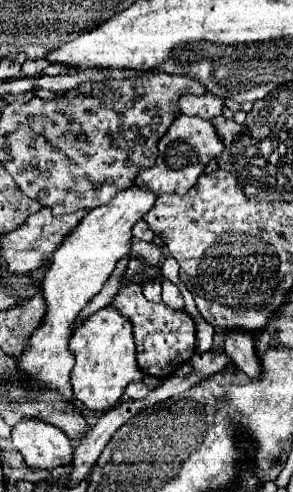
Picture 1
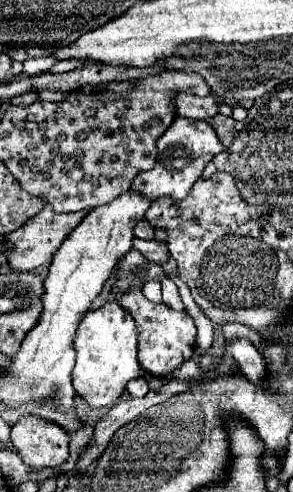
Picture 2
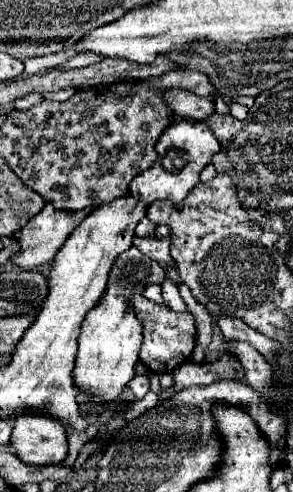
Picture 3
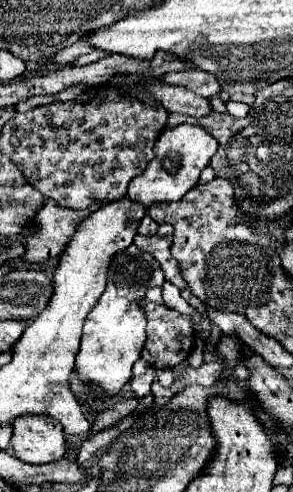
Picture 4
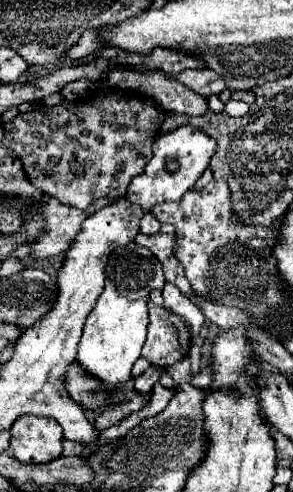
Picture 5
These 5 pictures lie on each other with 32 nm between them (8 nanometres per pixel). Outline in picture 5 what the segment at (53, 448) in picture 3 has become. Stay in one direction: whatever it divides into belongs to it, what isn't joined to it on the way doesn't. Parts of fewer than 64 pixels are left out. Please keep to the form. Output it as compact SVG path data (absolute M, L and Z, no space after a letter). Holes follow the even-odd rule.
M20 416L10 432L12 454L20 462L44 464L62 456L62 428L52 418Z

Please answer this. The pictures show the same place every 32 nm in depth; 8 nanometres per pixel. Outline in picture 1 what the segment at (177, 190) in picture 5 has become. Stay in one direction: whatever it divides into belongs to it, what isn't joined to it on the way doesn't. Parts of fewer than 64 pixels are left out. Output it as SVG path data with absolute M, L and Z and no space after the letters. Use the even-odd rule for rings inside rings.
M180 114L172 122L166 136L160 140L158 150L160 150L160 154L158 154L154 166L140 172L140 176L136 178L136 184L150 188L156 196L162 196L168 192L178 192L178 194L188 192L188 188L192 188L196 184L198 176L204 172L206 164L224 150L224 144L220 140L220 136L216 134L216 128L212 126L210 120Z

